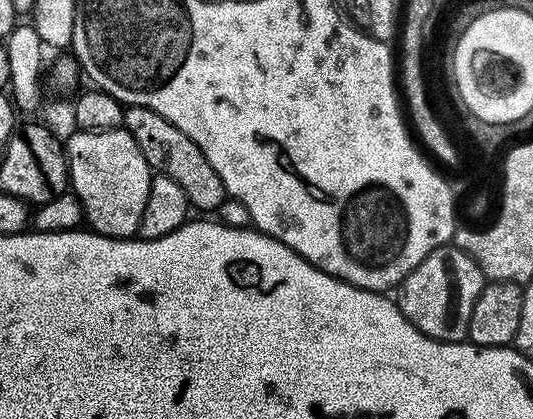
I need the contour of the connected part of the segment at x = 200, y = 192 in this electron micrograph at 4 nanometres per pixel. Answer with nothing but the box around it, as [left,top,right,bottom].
[123,106,227,214]

